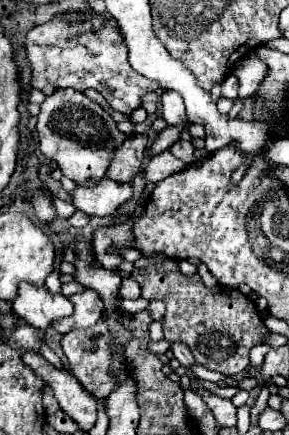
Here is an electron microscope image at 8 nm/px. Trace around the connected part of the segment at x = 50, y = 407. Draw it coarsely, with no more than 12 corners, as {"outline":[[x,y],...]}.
{"outline":[[45,387],[43,407],[47,415],[59,411],[59,403],[53,397],[53,391]]}

